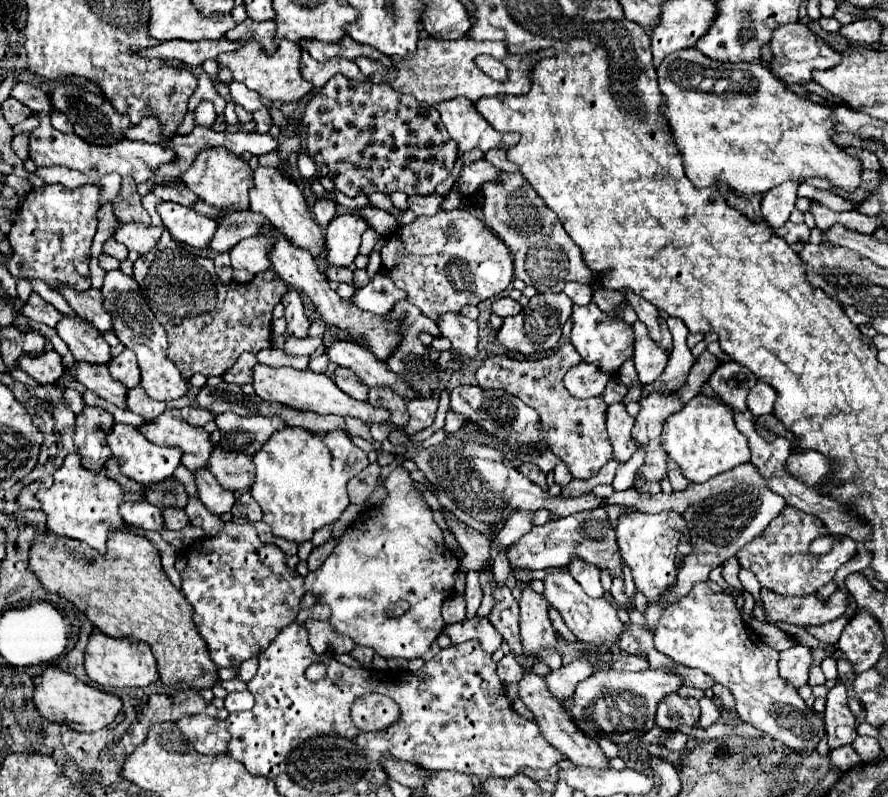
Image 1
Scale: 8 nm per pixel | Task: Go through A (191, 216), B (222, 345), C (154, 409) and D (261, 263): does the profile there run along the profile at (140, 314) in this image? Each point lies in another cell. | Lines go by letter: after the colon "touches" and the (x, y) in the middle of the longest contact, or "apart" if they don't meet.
A: apart
B: touches (161, 325)
C: touches (149, 395)
D: apart

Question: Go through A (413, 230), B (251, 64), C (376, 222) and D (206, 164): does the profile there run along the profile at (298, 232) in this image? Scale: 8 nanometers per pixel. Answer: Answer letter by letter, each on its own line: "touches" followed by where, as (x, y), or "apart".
A: apart
B: apart
C: apart
D: touches (252, 189)

